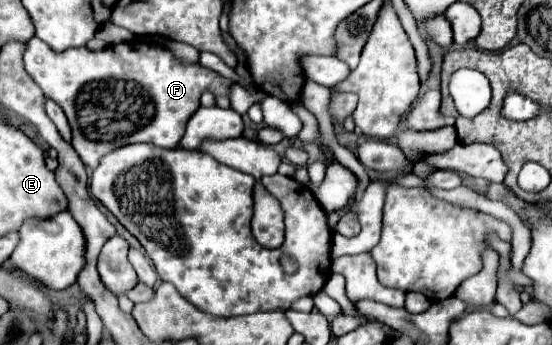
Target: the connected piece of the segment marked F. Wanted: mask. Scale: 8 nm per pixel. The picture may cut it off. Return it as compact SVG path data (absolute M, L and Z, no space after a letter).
M33 37L27 41L23 63L25 71L41 87L45 97L53 99L65 111L73 129L71 145L75 151L79 151L81 161L91 169L99 165L99 159L105 153L129 143L153 143L157 147L175 149L185 133L187 121L199 109L199 97L205 91L211 91L215 97L229 95L233 85L231 79L221 77L213 69L201 67L199 63L183 63L167 47L143 39L109 45L103 51L79 47L55 53L51 47L47 47L47 43Z

